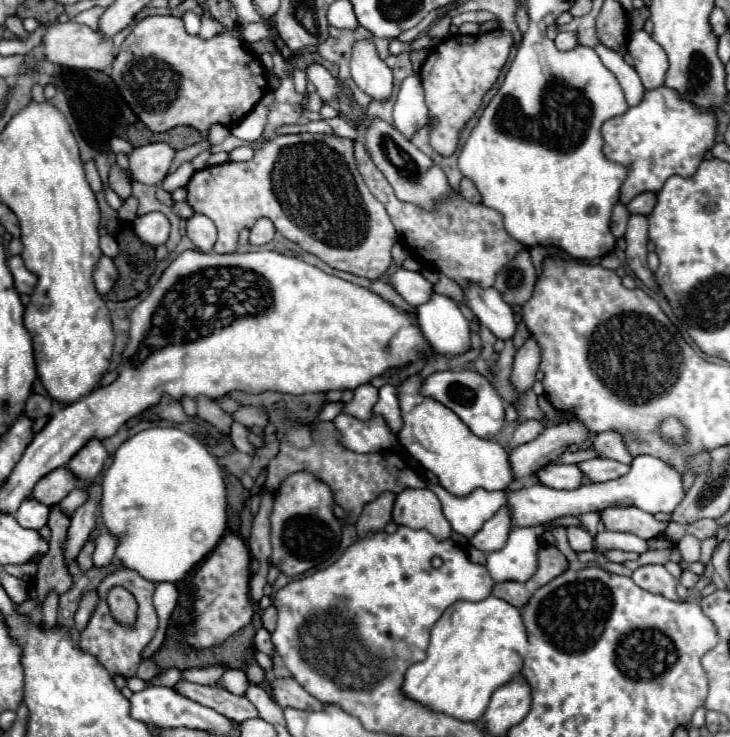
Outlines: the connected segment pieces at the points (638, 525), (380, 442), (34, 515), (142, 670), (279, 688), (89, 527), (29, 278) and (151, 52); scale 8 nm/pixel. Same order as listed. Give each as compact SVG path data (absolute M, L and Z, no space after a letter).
M610 506L602 510L602 522L610 532L628 532L650 540L666 530L666 522L658 522L652 514L634 506Z
M338 414L334 418L334 426L342 434L340 444L344 444L352 452L368 454L390 450L396 444L396 436L388 430L380 416L372 416L370 420L356 420L348 414Z
M28 498L28 500L24 500L20 504L20 508L18 508L18 512L14 516L16 516L16 520L18 520L20 526L30 528L30 530L40 530L48 522L48 512L50 512L48 506L40 504L38 500Z
M150 658L150 660L142 660L142 664L138 666L138 672L136 672L136 676L138 678L142 678L144 682L148 682L152 676L156 676L156 674L160 674L162 670L154 664L154 660Z
M294 678L276 680L272 684L272 692L274 692L274 700L282 708L300 708L300 710L310 710L310 712L324 708L324 704L312 698Z
M88 500L72 516L72 524L68 528L68 540L64 542L66 564L78 558L78 552L88 542L94 528L96 528L96 502Z
M10 256L6 264L8 264L8 268L10 268L12 276L14 276L16 292L18 294L30 294L34 290L34 286L36 286L36 276L24 266L22 258L20 256Z
M148 16L126 36L108 74L134 114L152 132L192 126L202 132L212 124L238 124L264 96L266 72L262 62L242 44L234 30L210 40L186 32L182 18Z

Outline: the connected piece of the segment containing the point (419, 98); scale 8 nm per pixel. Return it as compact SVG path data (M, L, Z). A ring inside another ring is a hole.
M412 74L400 84L400 92L394 104L394 126L406 138L412 138L412 134L426 124L428 108L424 104L424 88L420 84L420 76Z

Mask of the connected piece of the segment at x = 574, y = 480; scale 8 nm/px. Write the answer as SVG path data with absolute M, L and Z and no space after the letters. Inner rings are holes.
M546 464L544 468L540 468L540 472L534 474L540 484L548 486L548 488L578 488L580 484L584 484L584 476L578 470L576 464Z

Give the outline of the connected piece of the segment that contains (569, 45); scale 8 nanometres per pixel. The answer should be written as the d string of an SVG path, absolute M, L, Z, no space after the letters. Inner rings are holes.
M558 32L554 42L556 42L558 50L572 50L572 48L578 46L578 40L576 40L574 32Z

